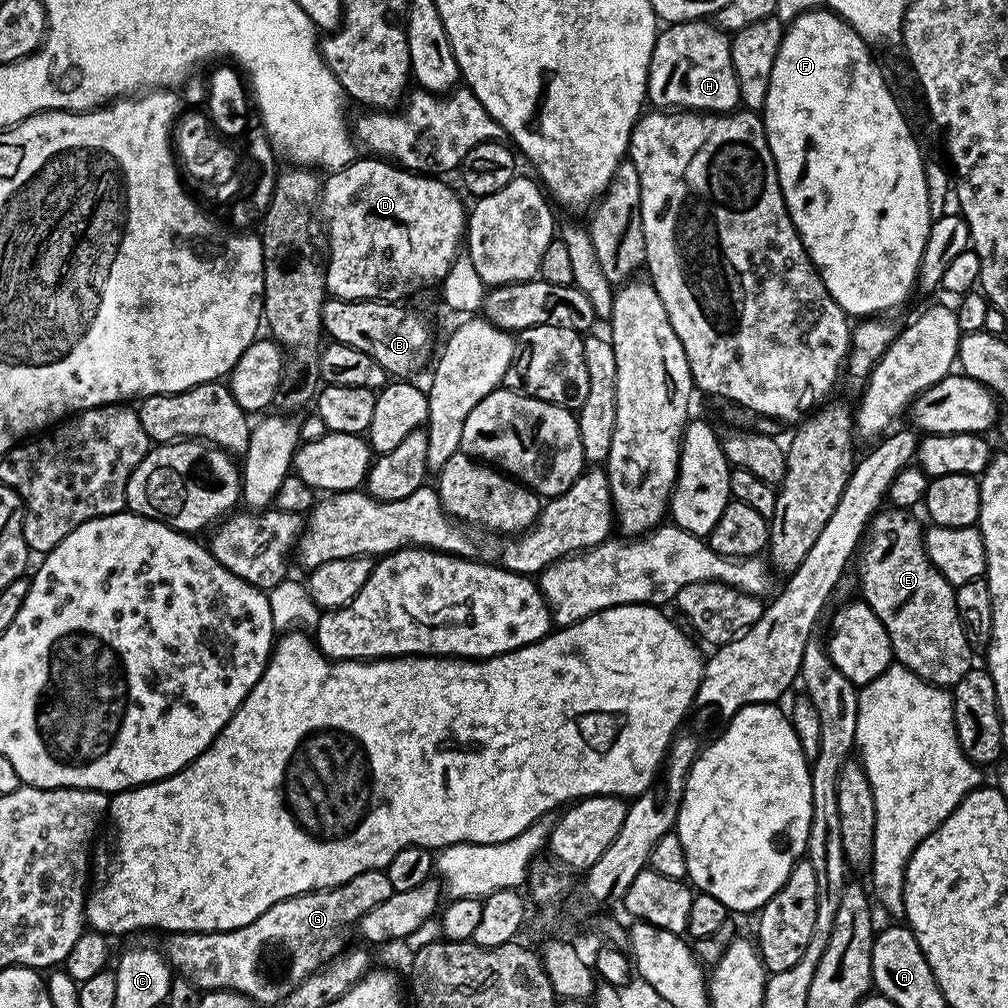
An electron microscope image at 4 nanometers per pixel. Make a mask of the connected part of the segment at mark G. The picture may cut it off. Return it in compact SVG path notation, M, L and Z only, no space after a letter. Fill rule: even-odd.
M363 871L338 887L304 892L275 903L249 926L238 930L169 935L162 951L173 969L191 980L197 989L226 988L243 992L257 1005L276 1006L310 973L343 952L346 943L340 936L342 929L359 923L361 917L393 892L387 871ZM272 964L276 969L272 969Z

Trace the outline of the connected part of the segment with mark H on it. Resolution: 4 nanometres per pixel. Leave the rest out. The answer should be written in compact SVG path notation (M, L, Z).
M707 19L702 20L683 20L681 24L668 24L667 27L657 35L656 45L654 46L654 54L652 61L648 67L648 94L647 99L653 100L655 107L660 110L691 110L693 112L731 112L740 104L740 91L738 90L738 78L734 74L734 66L732 65L732 41L729 33L715 23L709 22Z

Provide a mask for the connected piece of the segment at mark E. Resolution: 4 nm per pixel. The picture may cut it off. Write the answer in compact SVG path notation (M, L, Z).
M881 510L872 517L872 522L868 525L866 539L863 541L862 547L858 552L858 564L860 560L860 588L864 591L862 593L862 599L864 603L872 607L874 614L878 614L882 626L886 626L888 637L892 643L892 655L899 663L903 664L905 668L910 669L914 674L921 676L923 680L929 680L931 684L955 686L973 668L974 660L972 660L972 655L974 655L974 649L968 643L967 634L964 633L962 618L958 618L956 589L950 582L946 582L946 578L942 578L942 574L930 562L930 558L926 554L926 546L924 545L925 529L923 527L920 528L919 522L912 515L913 513L908 510Z

